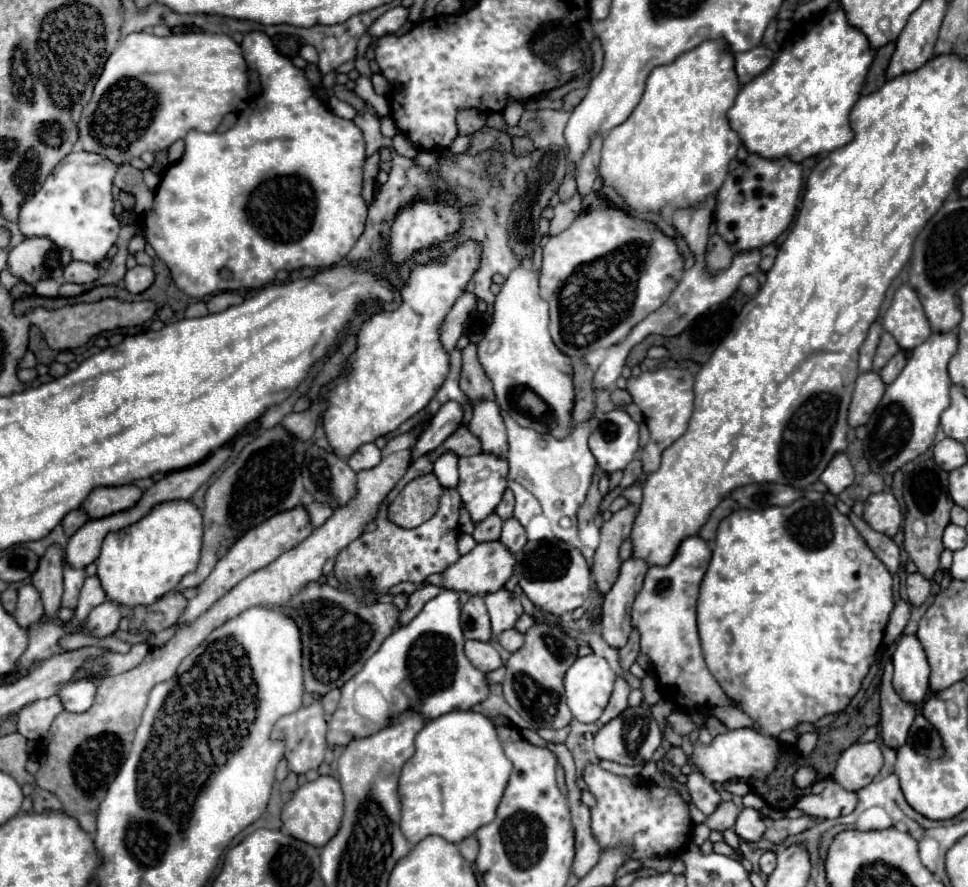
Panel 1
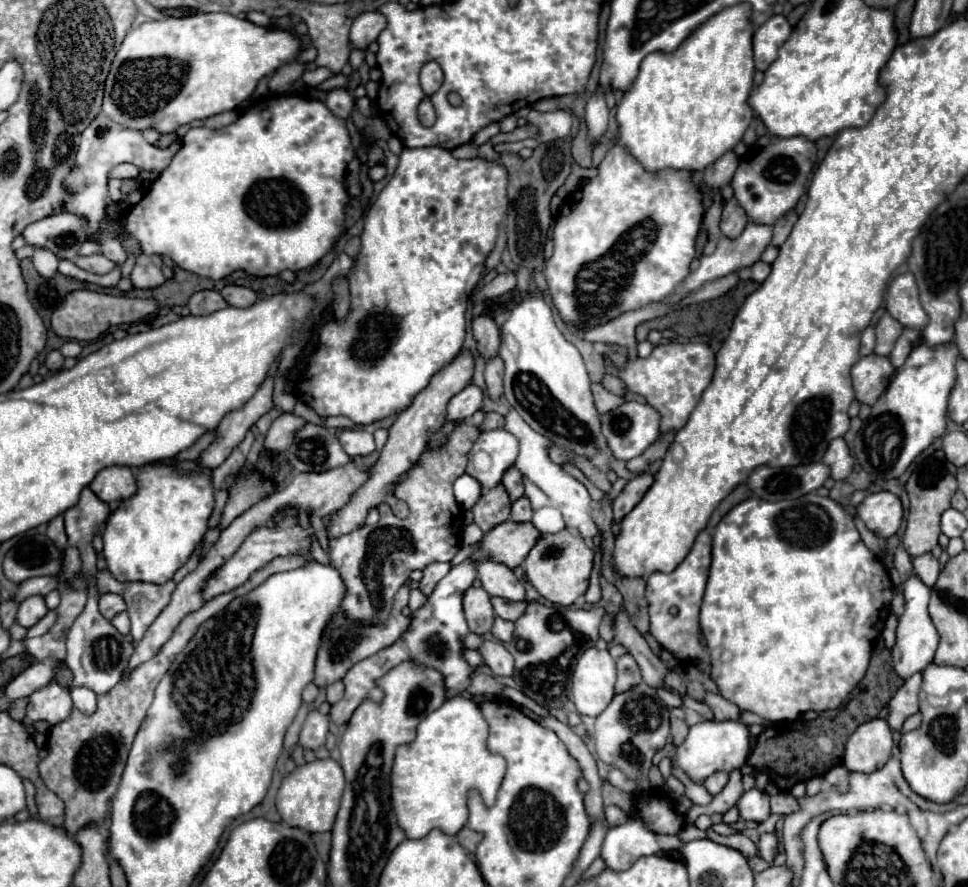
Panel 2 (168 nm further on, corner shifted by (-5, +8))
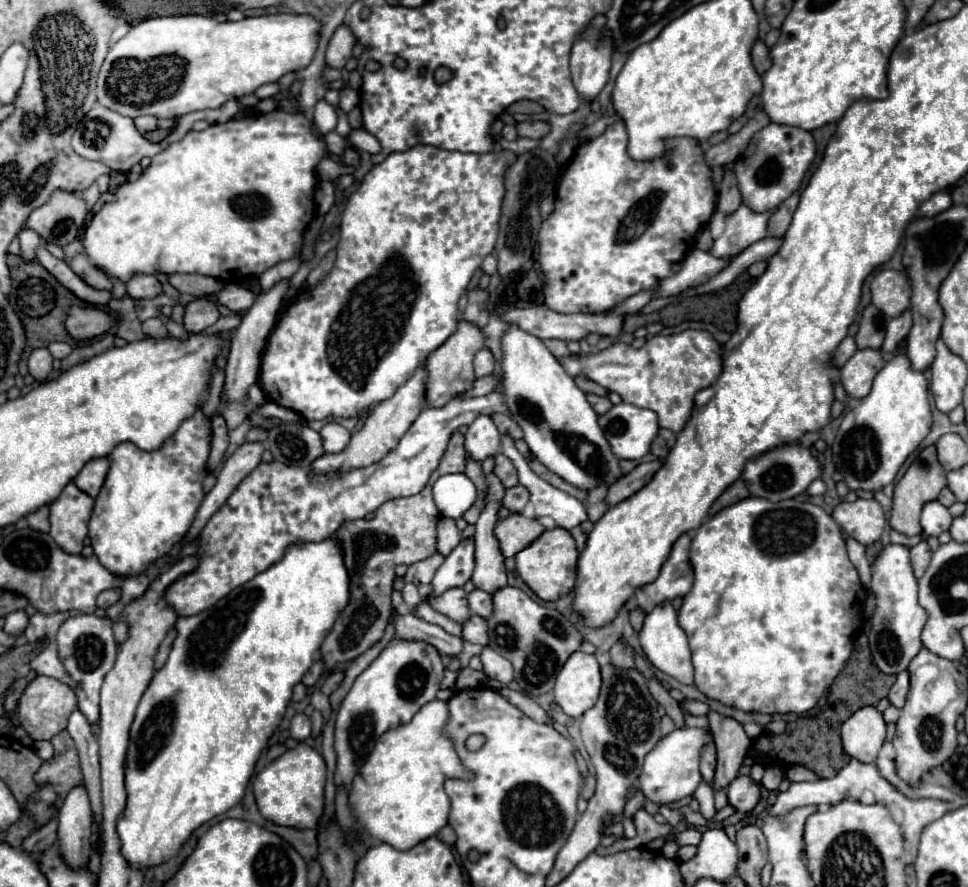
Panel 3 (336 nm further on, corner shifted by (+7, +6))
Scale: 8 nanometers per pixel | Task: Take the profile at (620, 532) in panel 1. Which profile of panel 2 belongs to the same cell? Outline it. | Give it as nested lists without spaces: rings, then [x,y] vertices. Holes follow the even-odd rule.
[[[643,473],[637,475],[635,479],[631,479],[625,489],[619,493],[619,497],[613,501],[613,519],[621,521],[645,495],[645,491],[653,485],[653,475],[651,473]]]

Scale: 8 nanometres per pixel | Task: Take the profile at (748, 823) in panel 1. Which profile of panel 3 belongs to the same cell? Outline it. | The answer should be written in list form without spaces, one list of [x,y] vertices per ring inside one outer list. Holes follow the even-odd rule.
[[[739,775],[733,779],[733,783],[727,787],[729,805],[739,813],[751,813],[753,807],[759,801],[759,785],[751,781],[751,777]]]

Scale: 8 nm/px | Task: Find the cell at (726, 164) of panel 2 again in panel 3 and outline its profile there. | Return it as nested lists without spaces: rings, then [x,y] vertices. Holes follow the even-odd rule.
[[[759,109],[757,115],[753,119],[749,119],[739,133],[731,135],[725,143],[719,143],[719,145],[713,145],[713,147],[705,149],[705,161],[707,161],[707,165],[709,167],[717,167],[717,165],[727,165],[727,163],[735,161],[743,153],[743,149],[747,147],[749,139],[757,131],[761,131],[761,127],[765,127],[767,123],[769,123],[769,117]]]

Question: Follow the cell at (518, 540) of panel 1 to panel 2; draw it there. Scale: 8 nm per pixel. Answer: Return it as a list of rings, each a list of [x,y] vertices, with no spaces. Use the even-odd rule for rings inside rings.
[[[523,495],[523,497],[519,497],[519,499],[513,503],[513,507],[511,507],[511,519],[517,521],[517,523],[523,523],[523,521],[531,521],[531,517],[533,517],[531,503],[529,503],[529,499]]]

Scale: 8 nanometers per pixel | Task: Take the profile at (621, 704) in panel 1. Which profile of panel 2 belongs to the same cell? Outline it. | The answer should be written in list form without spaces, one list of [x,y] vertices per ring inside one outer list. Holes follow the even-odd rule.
[[[625,653],[619,657],[617,661],[617,685],[615,685],[615,691],[617,693],[623,693],[627,689],[631,689],[633,685],[639,685],[643,679],[641,679],[641,671],[637,669],[637,663],[633,661],[633,655]]]

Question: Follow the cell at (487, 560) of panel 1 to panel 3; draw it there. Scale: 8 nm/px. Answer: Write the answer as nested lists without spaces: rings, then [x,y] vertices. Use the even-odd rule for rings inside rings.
[[[509,515],[495,525],[495,539],[499,541],[499,549],[503,557],[515,557],[521,549],[533,543],[545,529],[537,523],[537,519],[527,519],[523,515]]]

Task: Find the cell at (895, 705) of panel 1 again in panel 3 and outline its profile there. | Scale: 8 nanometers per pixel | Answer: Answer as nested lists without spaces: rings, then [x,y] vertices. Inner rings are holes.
[[[903,671],[903,673],[899,673],[899,675],[897,675],[897,681],[893,683],[893,687],[891,687],[889,695],[887,695],[889,703],[891,703],[893,707],[901,709],[901,707],[905,705],[907,689],[909,689],[909,673],[907,673],[907,671]]]

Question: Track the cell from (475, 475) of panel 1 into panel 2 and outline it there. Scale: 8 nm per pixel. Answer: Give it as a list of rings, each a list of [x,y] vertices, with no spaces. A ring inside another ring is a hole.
[[[505,429],[483,431],[469,453],[467,473],[473,475],[483,489],[501,483],[503,473],[515,463],[519,441]]]

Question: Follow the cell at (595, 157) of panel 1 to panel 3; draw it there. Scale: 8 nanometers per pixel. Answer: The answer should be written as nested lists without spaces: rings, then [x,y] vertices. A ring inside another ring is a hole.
[[[597,15],[587,31],[575,41],[571,51],[571,77],[579,99],[591,103],[609,79],[613,45],[611,39],[601,39],[605,17]]]

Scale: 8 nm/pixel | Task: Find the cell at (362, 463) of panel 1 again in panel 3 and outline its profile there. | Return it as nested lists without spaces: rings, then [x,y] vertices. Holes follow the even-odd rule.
[[[327,423],[321,429],[321,437],[323,437],[325,453],[341,453],[349,445],[351,433],[339,423]]]

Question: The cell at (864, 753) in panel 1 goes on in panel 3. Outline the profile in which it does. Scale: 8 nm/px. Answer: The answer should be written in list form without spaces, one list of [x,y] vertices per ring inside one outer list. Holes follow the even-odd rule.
[[[863,707],[841,727],[843,749],[861,763],[873,763],[885,741],[885,721],[875,707]]]

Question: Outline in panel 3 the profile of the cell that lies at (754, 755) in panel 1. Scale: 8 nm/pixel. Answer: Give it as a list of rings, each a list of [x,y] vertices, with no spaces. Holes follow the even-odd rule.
[[[681,727],[663,737],[657,743],[657,747],[649,751],[649,755],[645,757],[643,773],[639,779],[639,789],[645,793],[645,799],[663,805],[693,795],[697,785],[701,783],[699,759],[701,759],[701,749],[707,743],[713,743],[713,735],[709,729],[699,729],[699,727]]]

